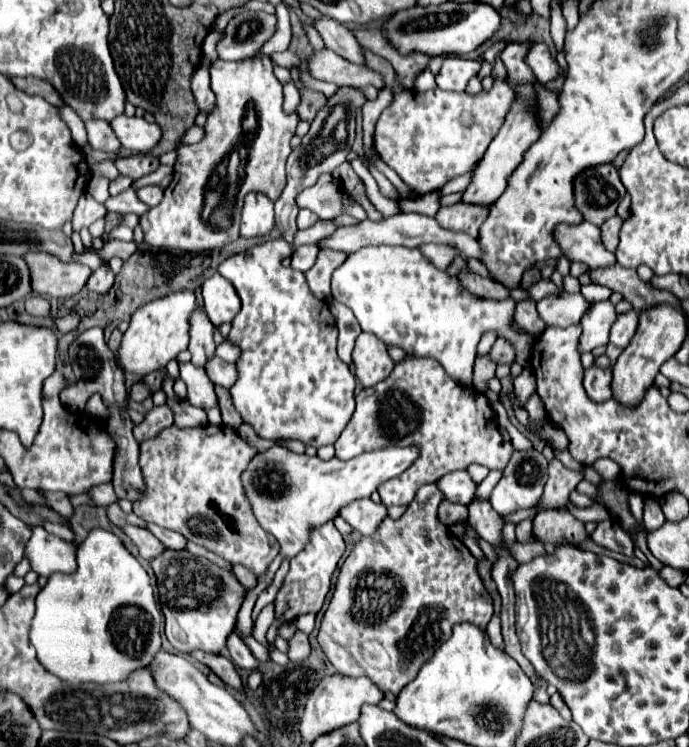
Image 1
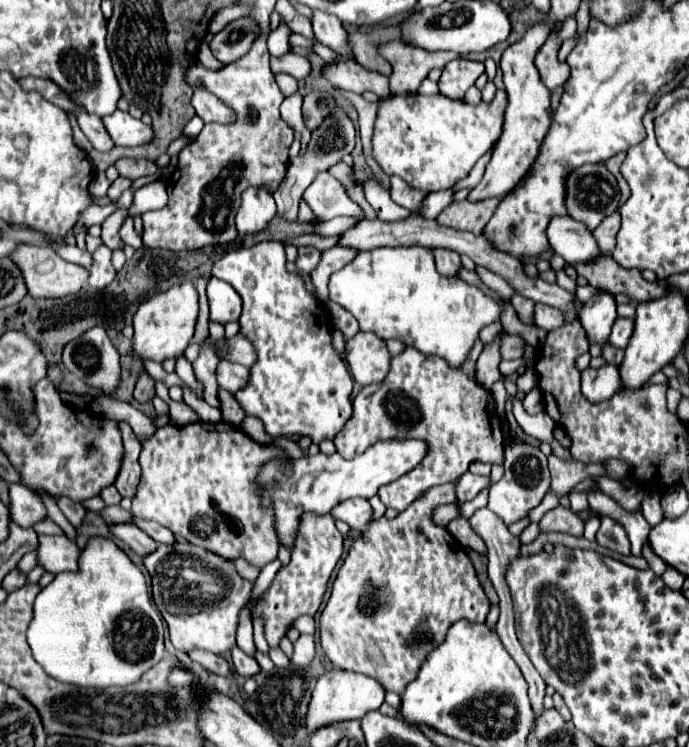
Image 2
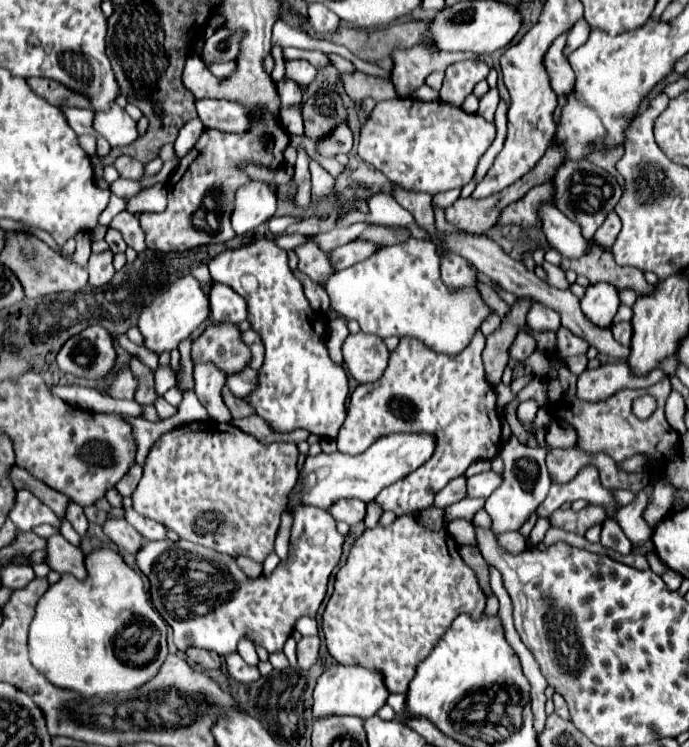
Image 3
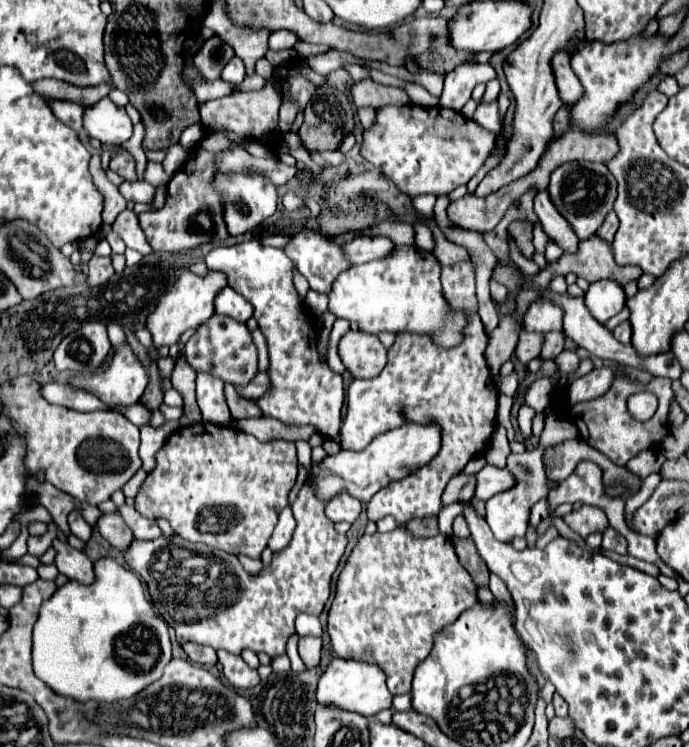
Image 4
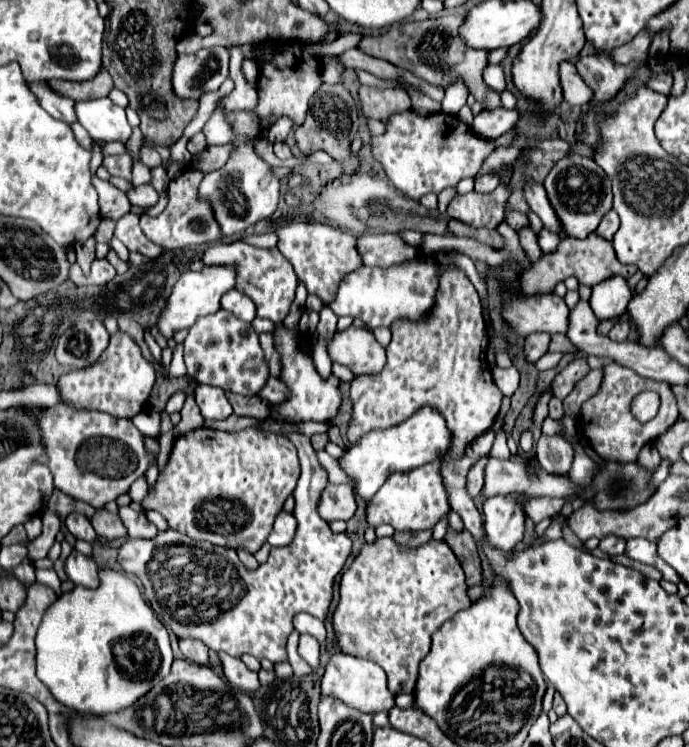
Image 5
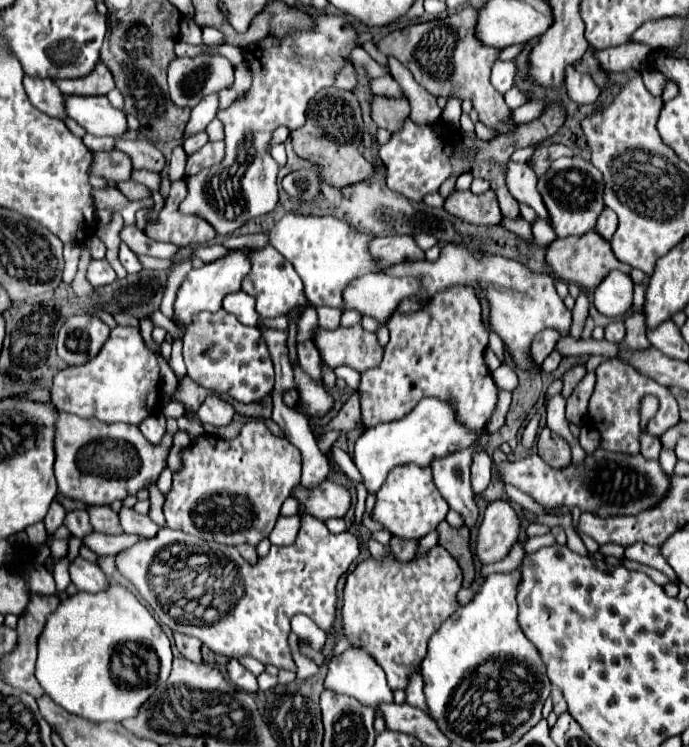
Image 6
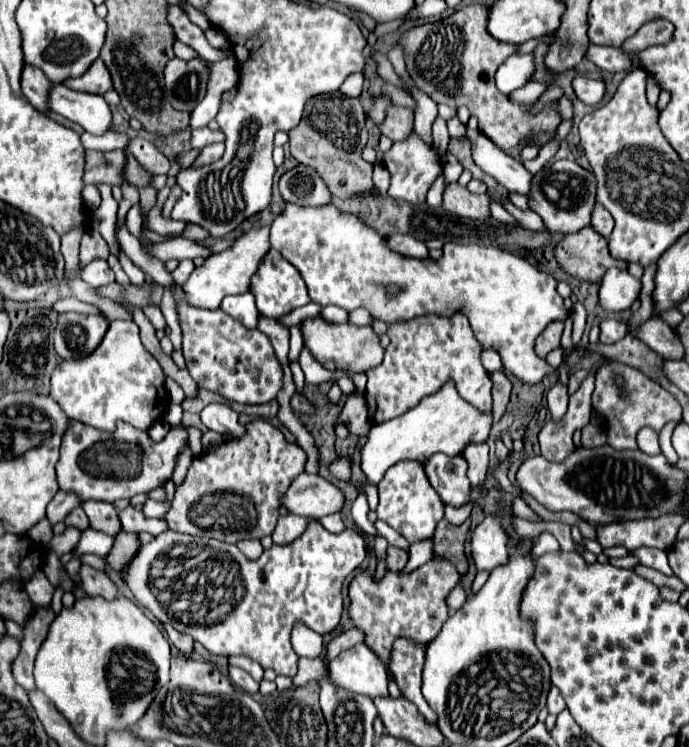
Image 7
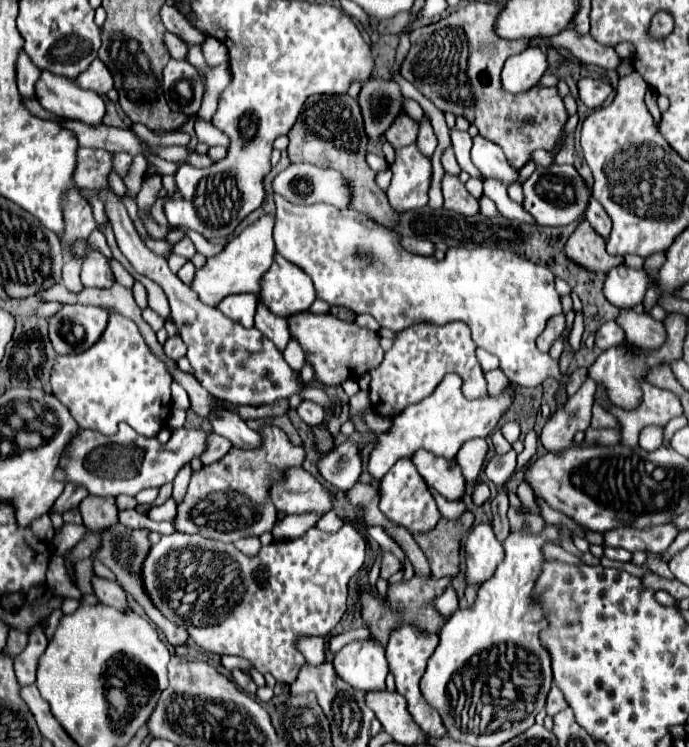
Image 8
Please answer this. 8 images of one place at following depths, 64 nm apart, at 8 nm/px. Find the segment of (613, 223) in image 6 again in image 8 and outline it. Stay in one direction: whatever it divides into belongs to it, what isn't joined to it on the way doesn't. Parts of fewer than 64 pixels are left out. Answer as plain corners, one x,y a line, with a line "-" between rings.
590,200
590,206
588,206
588,212
586,212
586,220
592,224
592,228
602,236
602,238
608,238
610,236
610,228
612,228
612,220
610,216
606,214
606,210
600,206
598,200

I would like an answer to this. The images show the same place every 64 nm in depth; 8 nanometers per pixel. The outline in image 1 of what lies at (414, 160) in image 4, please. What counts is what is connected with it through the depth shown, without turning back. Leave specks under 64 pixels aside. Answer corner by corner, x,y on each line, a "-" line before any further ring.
494,78
494,86
480,94
468,94
468,92
446,92
440,88
418,92
418,90
402,90
394,94
392,104
380,114
376,122
376,134
374,134
374,150
378,156
402,178
402,182
420,194
434,192
448,180
466,174
472,170
472,166
480,160
484,154
484,148
492,142
494,134
502,128
506,114
510,112
510,106
516,100
516,90
510,86
506,78

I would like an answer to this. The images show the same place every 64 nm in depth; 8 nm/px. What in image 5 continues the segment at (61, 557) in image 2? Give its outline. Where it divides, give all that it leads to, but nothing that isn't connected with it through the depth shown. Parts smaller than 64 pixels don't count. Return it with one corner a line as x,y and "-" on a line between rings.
72,550
72,554
64,560
64,572
78,586
86,586
86,588
98,586
98,566
96,566
96,562
92,558
76,552
76,550

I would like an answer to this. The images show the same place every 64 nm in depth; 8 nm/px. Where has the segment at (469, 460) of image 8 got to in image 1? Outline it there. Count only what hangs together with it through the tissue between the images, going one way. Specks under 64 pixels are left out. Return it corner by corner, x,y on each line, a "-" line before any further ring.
434,484
422,486
400,520
386,518
376,534
364,536
354,546
340,568
334,596
320,624
318,642
336,670
350,678
368,676
384,694
398,694
414,680
428,658
452,636
456,624
470,622
480,630
486,630
494,614
492,598
478,574
476,558
448,526
436,518
440,502
440,490

